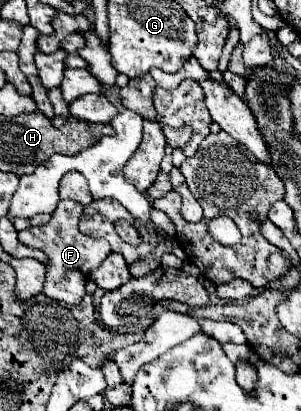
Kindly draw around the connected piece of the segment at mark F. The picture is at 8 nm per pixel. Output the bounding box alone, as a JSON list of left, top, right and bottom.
[18,200,110,306]

